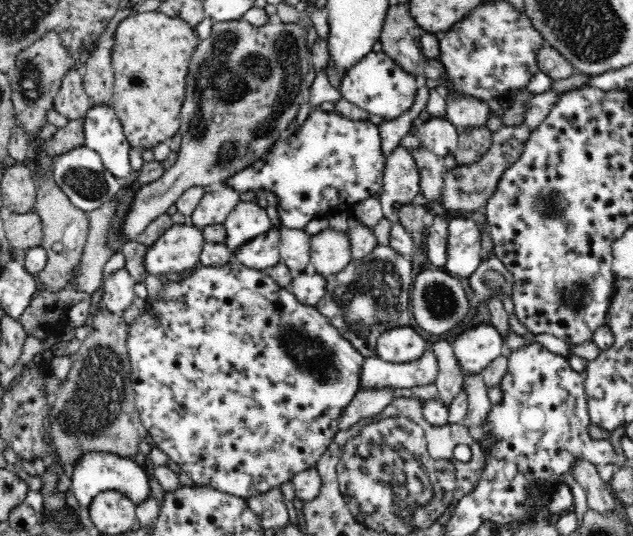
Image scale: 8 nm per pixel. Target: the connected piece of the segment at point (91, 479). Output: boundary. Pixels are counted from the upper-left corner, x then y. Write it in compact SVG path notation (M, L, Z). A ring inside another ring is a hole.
M86 452L78 458L71 472L72 490L74 496L80 503L83 510L88 510L92 505L92 500L105 490L117 490L126 495L134 505L139 505L150 498L150 484L148 475L142 463L122 458L111 452Z

